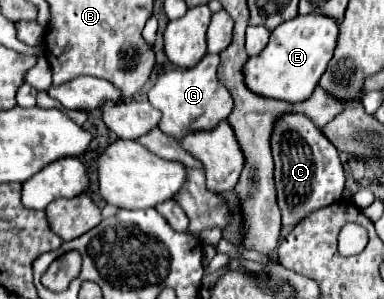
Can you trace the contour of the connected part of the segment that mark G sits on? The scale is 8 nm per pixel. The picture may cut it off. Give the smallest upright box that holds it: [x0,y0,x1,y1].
[148,54,232,140]

